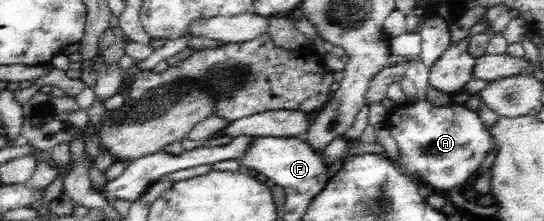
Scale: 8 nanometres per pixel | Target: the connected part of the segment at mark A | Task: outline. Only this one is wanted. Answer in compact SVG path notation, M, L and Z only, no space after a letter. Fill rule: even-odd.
M416 101L412 107L396 109L388 117L386 127L396 137L402 151L398 170L402 174L416 175L440 191L450 191L475 178L480 163L492 149L492 133L488 132L478 112L457 103L440 107L428 101Z

